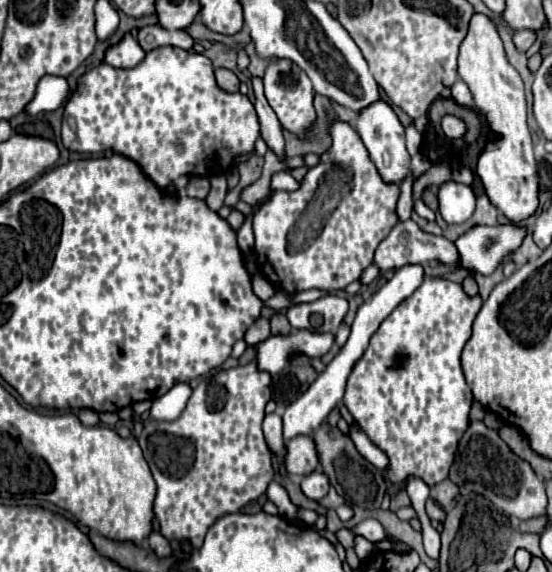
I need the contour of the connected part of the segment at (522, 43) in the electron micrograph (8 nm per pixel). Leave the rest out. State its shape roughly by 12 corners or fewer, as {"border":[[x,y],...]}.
{"border":[[521,30],[513,34],[513,44],[519,52],[535,42],[535,32]]}

